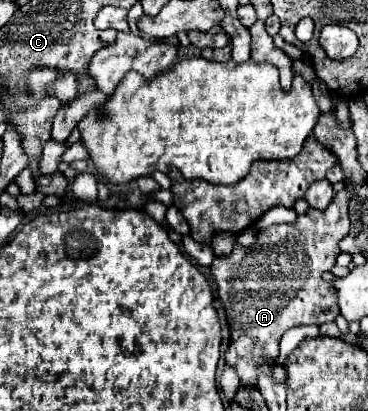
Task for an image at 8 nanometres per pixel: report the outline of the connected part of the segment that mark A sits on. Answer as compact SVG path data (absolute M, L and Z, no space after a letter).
M339 192L327 210L309 208L291 224L275 224L265 230L257 230L257 242L253 246L235 244L229 256L213 260L209 268L219 286L219 300L225 306L231 326L231 344L225 352L225 362L235 368L241 386L257 388L259 368L263 364L279 364L279 340L289 328L303 324L321 326L337 318L337 300L333 300L333 292L329 292L329 284L321 278L321 274L335 266L341 252L339 242L349 234L349 226L351 220L345 204L345 192Z

